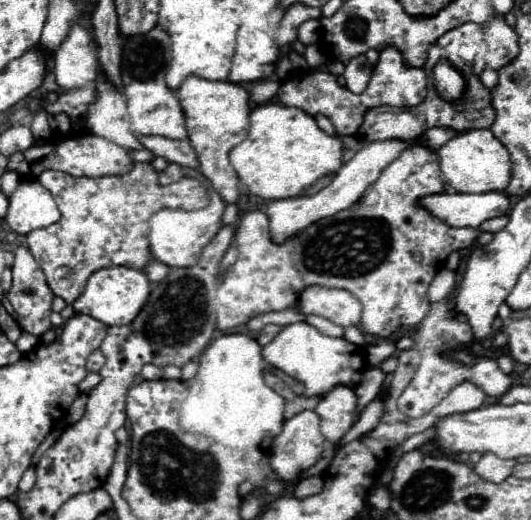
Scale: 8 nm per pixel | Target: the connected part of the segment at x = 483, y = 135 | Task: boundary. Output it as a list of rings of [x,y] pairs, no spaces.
[[[490,129],[466,131],[466,135],[452,137],[438,151],[442,179],[458,193],[486,193],[486,191],[504,191],[510,175],[512,163],[506,147],[494,137]]]

